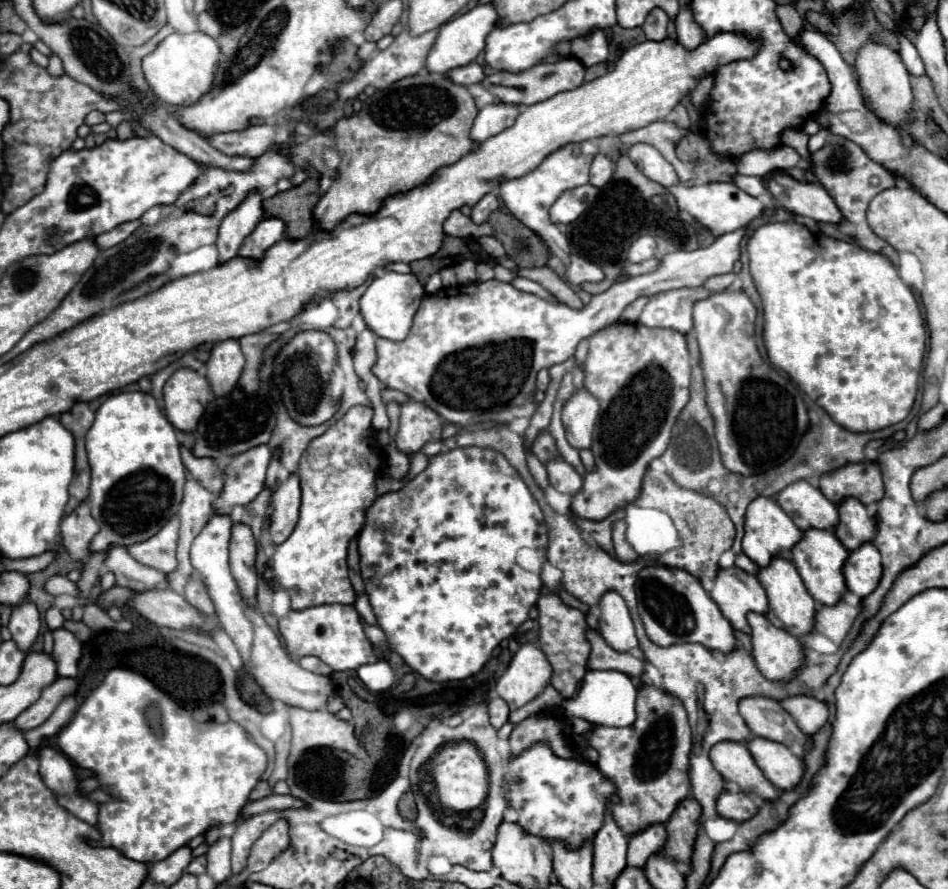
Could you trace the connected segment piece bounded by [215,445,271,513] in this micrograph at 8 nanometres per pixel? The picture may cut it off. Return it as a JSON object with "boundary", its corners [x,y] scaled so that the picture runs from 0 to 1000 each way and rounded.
{"boundary":[[[282,501],[263,505],[244,516],[237,525],[237,548],[227,566],[229,577],[244,577],[248,568],[265,566],[280,548],[280,532],[286,519],[286,507]]]}

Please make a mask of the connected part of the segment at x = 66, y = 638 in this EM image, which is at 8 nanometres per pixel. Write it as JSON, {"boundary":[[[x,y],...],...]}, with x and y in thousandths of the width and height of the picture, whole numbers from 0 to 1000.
{"boundary":[[[66,705],[56,710],[56,717],[58,717],[56,739],[60,741],[62,759],[64,762],[81,762],[88,723],[75,710],[71,710]]]}

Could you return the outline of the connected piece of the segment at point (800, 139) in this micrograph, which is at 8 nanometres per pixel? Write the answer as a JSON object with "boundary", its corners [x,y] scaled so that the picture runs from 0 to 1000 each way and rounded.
{"boundary":[[[828,147],[828,150],[824,152],[824,159],[826,159],[828,163],[836,165],[836,168],[845,174],[845,179],[851,181],[853,188],[858,188],[855,172],[853,172],[853,168],[851,168],[851,159],[853,159],[853,152],[851,152],[851,150],[847,150],[847,147]]]}

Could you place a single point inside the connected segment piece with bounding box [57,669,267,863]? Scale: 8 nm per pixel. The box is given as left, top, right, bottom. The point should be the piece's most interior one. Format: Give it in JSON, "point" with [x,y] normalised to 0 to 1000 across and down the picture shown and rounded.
{"point":[187,874]}

